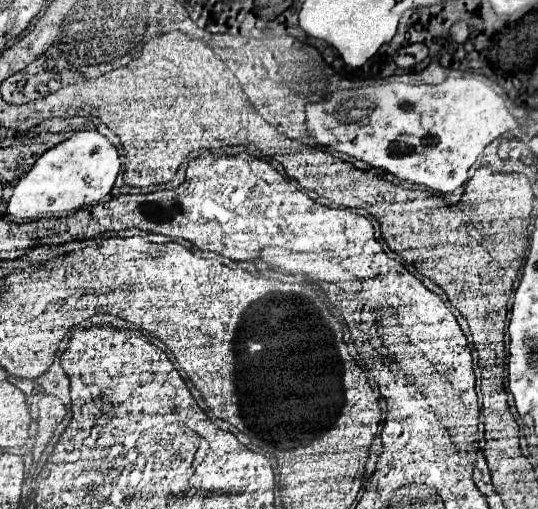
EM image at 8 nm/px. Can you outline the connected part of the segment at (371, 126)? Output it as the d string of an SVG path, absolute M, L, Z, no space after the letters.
M447 78L437 86L411 86L393 82L337 92L323 102L307 104L305 128L309 136L323 148L357 158L377 170L397 176L401 182L411 182L439 194L449 194L467 182L467 172L483 148L505 132L517 128L517 120L507 112L503 98L481 80Z

